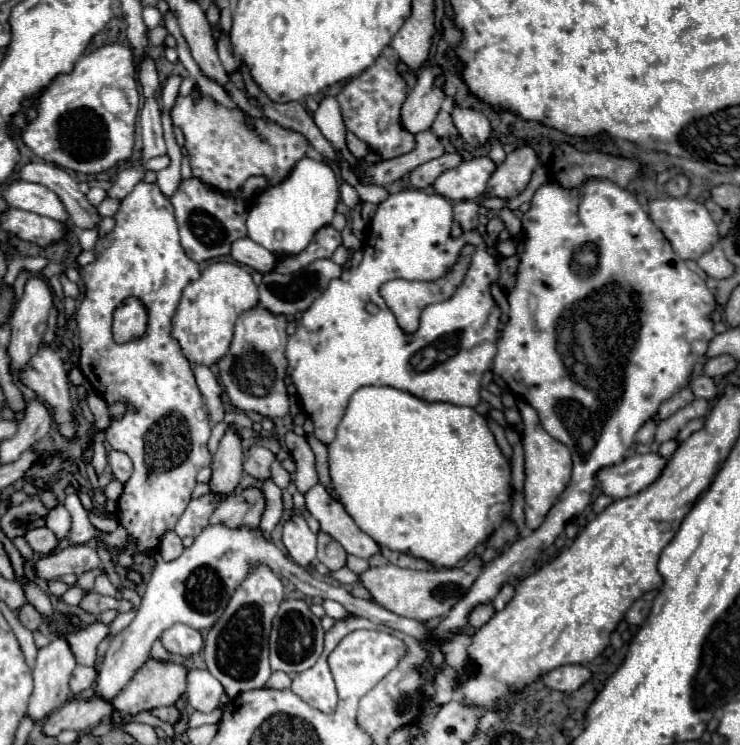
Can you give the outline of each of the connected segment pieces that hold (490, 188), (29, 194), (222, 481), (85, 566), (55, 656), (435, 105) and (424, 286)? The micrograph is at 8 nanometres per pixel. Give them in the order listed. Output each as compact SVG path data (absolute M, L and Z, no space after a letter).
M523 146L507 154L505 162L495 168L487 182L487 194L497 196L503 200L515 198L521 194L531 178L533 168L537 166L537 154L533 148Z
M13 180L11 184L5 186L3 200L13 208L27 210L27 212L33 212L39 216L47 216L57 222L65 222L69 218L61 200L57 198L57 194L51 192L49 188L45 188L43 184Z
M229 426L225 436L221 438L219 448L213 454L211 468L213 468L213 476L209 480L211 492L225 496L235 492L243 474L243 448L235 426Z
M81 544L81 546L55 550L49 556L41 556L39 560L33 562L33 572L41 580L51 580L51 578L61 578L65 574L81 576L83 572L99 566L101 558L97 550L87 544Z
M55 638L37 654L33 668L35 688L29 698L27 716L33 722L47 718L49 712L61 708L69 698L69 678L75 668L75 658L63 638Z
M423 68L417 74L415 88L407 94L401 106L401 126L411 132L419 134L429 130L439 108L443 102L443 76L439 68Z
M459 266L453 268L445 278L437 282L409 282L409 280L391 280L381 286L381 296L387 306L399 320L399 326L405 332L415 332L415 322L419 312L433 302L449 300L459 288Z

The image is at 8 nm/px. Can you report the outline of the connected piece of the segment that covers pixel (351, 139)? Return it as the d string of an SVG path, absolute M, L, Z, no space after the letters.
M347 132L347 148L351 150L351 154L353 154L355 158L365 158L369 152L373 152L373 150L369 148L369 144L365 144L363 140L359 140L353 132Z

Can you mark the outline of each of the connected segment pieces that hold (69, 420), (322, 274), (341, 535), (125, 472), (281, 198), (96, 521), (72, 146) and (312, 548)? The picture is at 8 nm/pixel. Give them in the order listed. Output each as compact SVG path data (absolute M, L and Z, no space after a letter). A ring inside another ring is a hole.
M41 346L39 352L31 358L29 366L17 376L19 382L23 382L25 386L29 386L31 390L37 392L39 398L43 398L51 410L55 412L55 422L57 422L57 428L61 432L61 436L65 436L67 440L73 440L77 436L77 420L75 420L75 410L73 410L73 402L71 402L71 394L69 394L69 378L67 378L67 372L63 368L63 360L61 360L61 354L55 350L55 348L49 348L49 346Z
M315 260L311 262L307 268L295 272L295 274L277 274L277 272L269 272L263 276L263 282L259 286L259 304L275 314L285 314L285 316L293 316L297 312L307 310L315 298L321 296L321 292L325 292L327 284L341 276L343 268L339 264L335 264L333 260Z
M317 482L317 486L305 494L305 500L309 512L319 520L321 530L333 536L347 554L369 560L373 554L381 552L379 544L357 528L353 518L345 512L343 504L337 502L321 482Z
M111 450L111 452L109 452L109 464L111 464L111 468L113 468L115 478L125 484L127 478L129 478L129 474L131 474L131 466L133 466L133 464L131 464L131 458L125 456L125 452Z
M301 158L285 180L269 186L255 200L247 218L247 236L267 248L275 258L295 256L307 248L315 232L329 226L339 202L339 182L327 162Z
M88 511L90 522L99 530L104 532L113 532L118 526L119 522L115 514L110 514L107 518L100 519L99 516Z
M109 44L101 46L85 56L79 58L71 74L59 74L55 76L35 100L27 98L23 102L35 102L35 120L23 120L19 126L19 138L45 162L53 162L61 168L69 168L75 172L85 172L85 174L95 174L113 168L117 162L123 162L131 156L133 142L135 142L135 116L137 116L137 102L139 102L139 92L137 92L137 82L135 82L135 64L133 64L133 54L127 46L121 44ZM105 86L115 86L127 92L129 98L129 110L125 114L111 114L105 110L101 102L101 90Z
M293 514L283 524L283 544L287 548L287 554L299 566L309 566L315 560L317 536L309 530L309 526L301 514Z

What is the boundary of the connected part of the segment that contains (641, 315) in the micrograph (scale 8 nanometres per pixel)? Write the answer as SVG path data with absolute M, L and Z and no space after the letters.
M605 180L605 196L615 204L619 202L621 212L621 230L607 230L605 242L589 242L585 236L577 216L583 194L583 190L565 190L559 184L547 182L535 192L529 212L523 214L523 254L519 256L517 282L507 294L507 302L511 302L511 318L499 330L497 356L493 360L493 374L501 376L513 394L533 406L539 414L541 426L569 448L573 456L573 476L557 504L549 510L541 528L531 536L519 538L501 556L487 564L471 590L443 620L439 620L431 630L437 640L455 640L459 632L467 630L465 622L475 606L491 602L501 586L513 584L529 572L535 558L563 532L565 522L581 514L591 504L591 496L597 486L595 474L601 468L621 464L625 452L635 442L635 434L657 414L661 402L669 400L689 384L693 366L705 356L709 340L715 336L713 322L709 318L715 310L715 298L707 290L705 280L691 272L671 250L669 240L665 240L663 232L649 220L633 194Z

